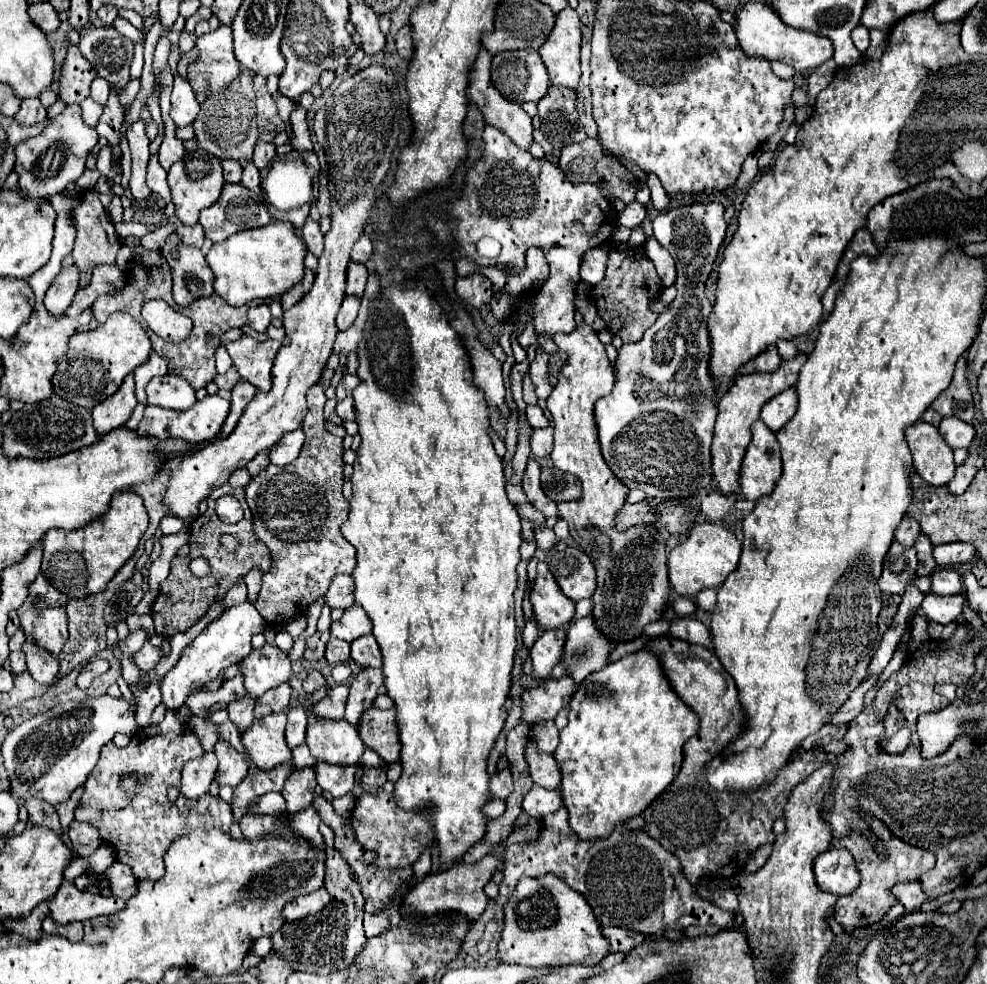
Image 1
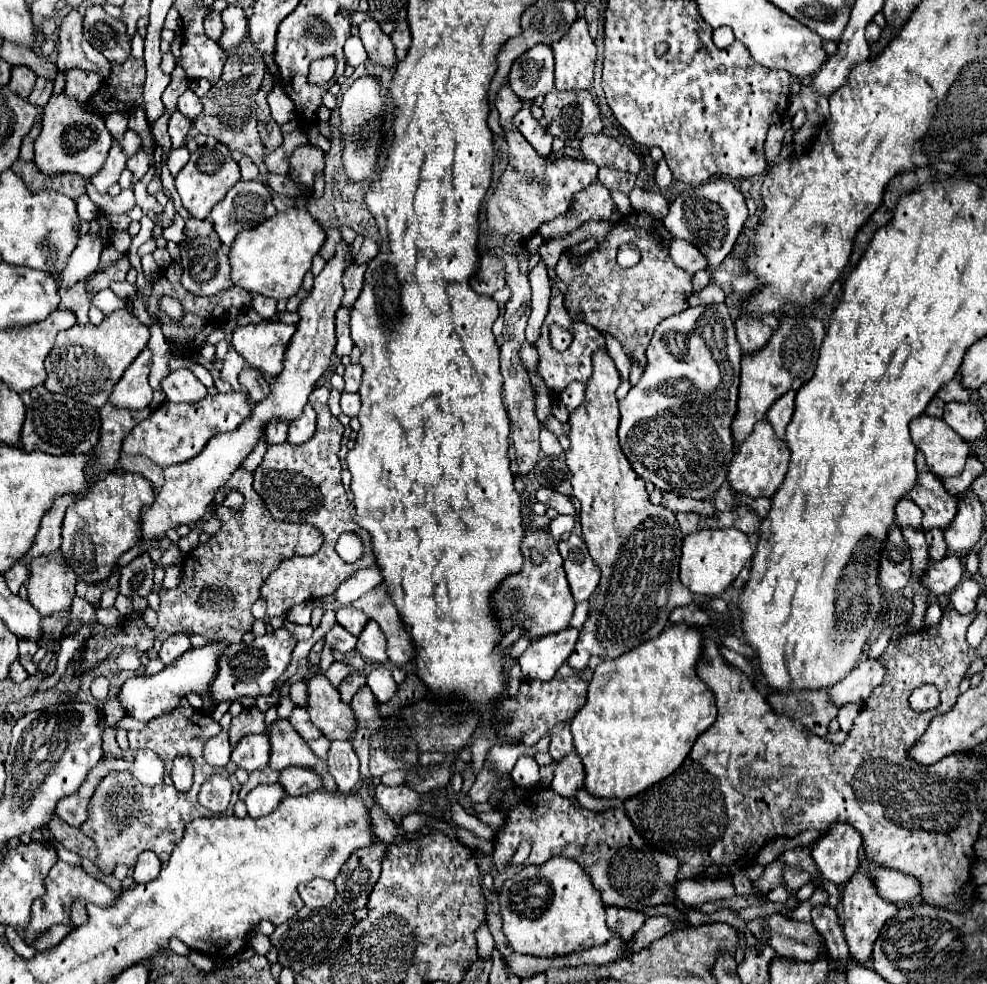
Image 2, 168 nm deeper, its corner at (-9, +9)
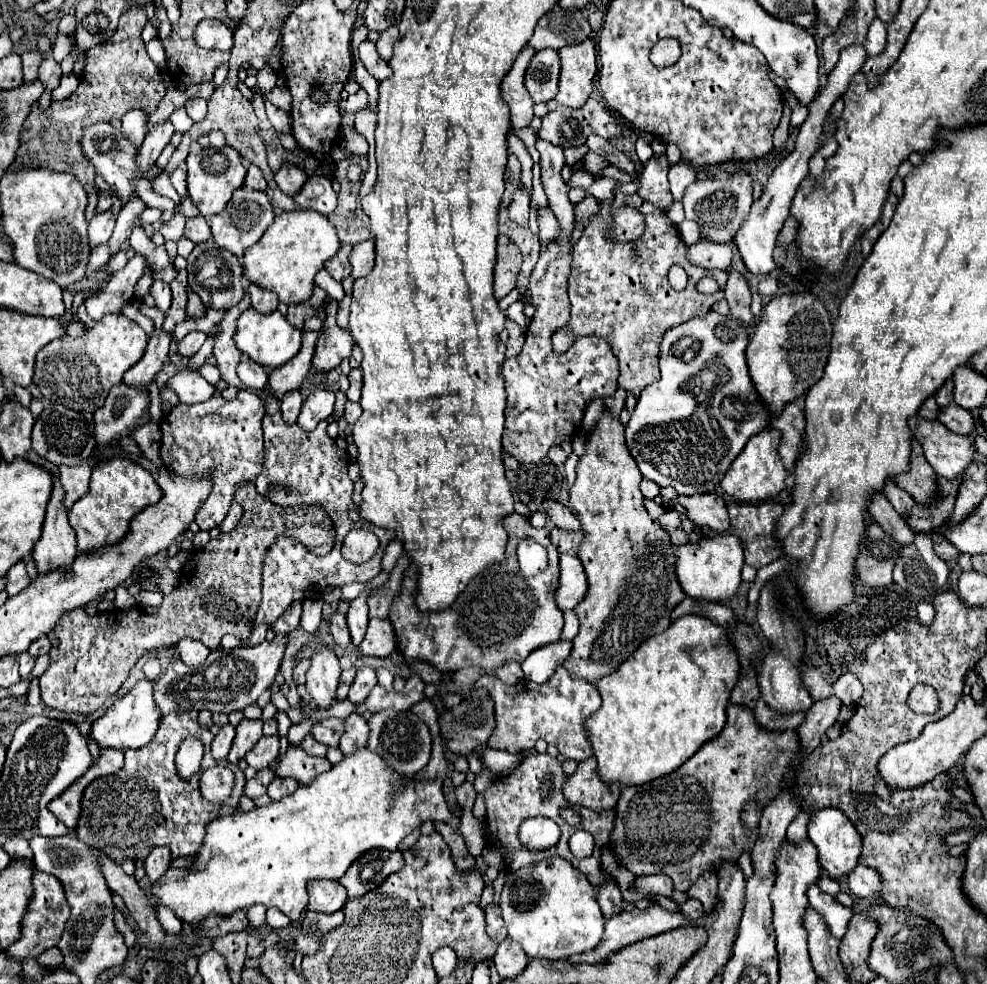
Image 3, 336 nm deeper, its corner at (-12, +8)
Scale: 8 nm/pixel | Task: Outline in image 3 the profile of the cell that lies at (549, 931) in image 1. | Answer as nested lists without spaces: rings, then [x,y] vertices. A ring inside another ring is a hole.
[[[558,856],[534,862],[530,866],[524,866],[508,874],[506,886],[500,898],[500,908],[508,928],[508,936],[522,946],[528,958],[566,960],[572,954],[582,954],[596,948],[604,936],[604,916],[596,902],[594,886],[570,862],[564,862],[564,858],[558,858]]]

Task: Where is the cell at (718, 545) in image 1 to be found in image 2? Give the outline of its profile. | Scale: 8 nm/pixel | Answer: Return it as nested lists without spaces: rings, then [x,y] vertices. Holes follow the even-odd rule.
[[[703,529],[691,533],[683,539],[683,555],[679,561],[679,577],[681,583],[695,595],[701,597],[717,597],[721,595],[741,573],[745,563],[753,557],[753,549],[749,537],[737,529],[721,531],[721,529]]]

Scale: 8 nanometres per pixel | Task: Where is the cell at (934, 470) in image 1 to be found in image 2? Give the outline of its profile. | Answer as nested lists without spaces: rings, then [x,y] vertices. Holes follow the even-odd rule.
[[[921,415],[909,423],[917,449],[925,453],[927,467],[937,477],[959,475],[969,457],[969,445],[943,419]]]

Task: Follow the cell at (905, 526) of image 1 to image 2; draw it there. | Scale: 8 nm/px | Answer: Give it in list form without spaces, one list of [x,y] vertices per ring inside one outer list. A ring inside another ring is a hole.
[[[901,499],[897,505],[895,505],[895,515],[897,515],[897,521],[899,525],[911,525],[911,527],[919,527],[921,523],[921,509],[909,501],[909,499]]]

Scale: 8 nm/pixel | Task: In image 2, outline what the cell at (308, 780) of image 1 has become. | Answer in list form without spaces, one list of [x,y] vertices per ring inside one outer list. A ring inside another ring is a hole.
[[[303,767],[283,769],[279,775],[279,783],[283,785],[287,795],[305,795],[323,789],[321,779],[311,769],[303,769]]]

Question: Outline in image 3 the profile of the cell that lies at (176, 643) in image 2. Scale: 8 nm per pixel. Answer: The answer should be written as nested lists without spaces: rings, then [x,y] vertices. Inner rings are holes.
[[[182,638],[176,648],[178,648],[180,660],[182,660],[186,666],[200,666],[200,664],[206,660],[208,652],[210,652],[202,642],[192,640],[192,638]]]

